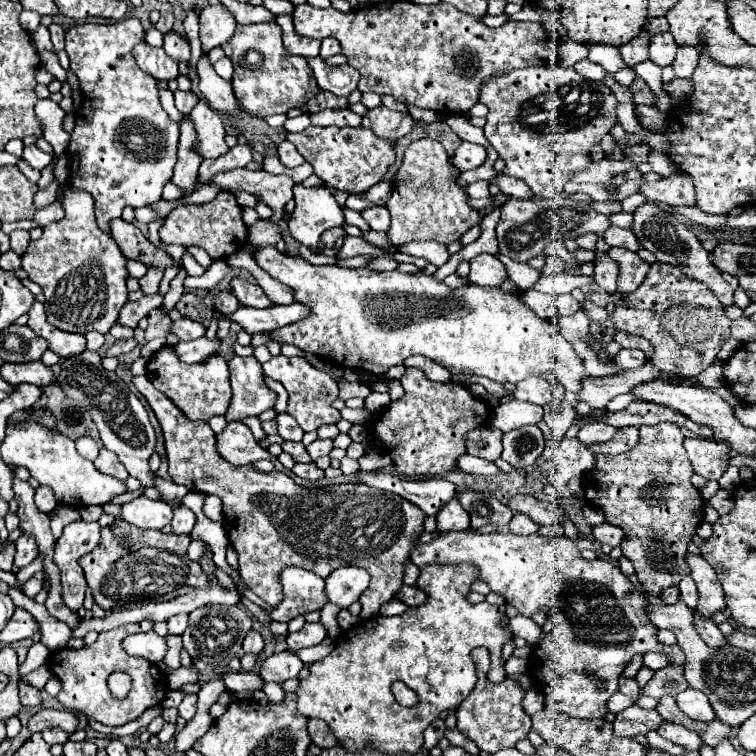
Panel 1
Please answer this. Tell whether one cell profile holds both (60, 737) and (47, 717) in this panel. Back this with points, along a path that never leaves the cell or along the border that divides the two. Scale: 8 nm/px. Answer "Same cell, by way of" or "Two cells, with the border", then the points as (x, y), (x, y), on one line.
Two cells, with the border (41, 733), (46, 728), (58, 727), (61, 728), (63, 731), (66, 731), (70, 735)

